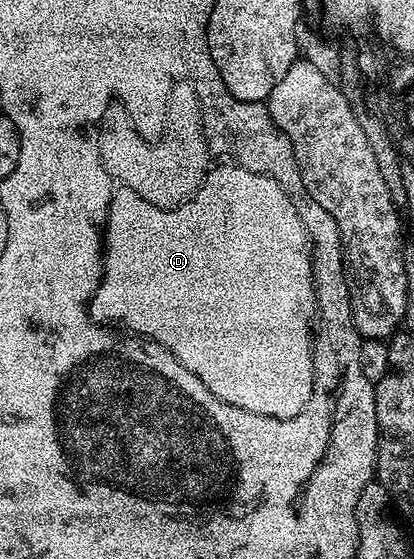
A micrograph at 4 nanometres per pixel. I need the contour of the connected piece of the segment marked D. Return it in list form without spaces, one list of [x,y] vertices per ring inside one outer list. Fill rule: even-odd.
[[[234,162],[216,163],[196,192],[174,206],[167,206],[171,208],[158,208],[153,201],[146,200],[141,193],[127,187],[131,186],[119,186],[112,191],[111,205],[107,208],[107,223],[103,229],[103,276],[89,301],[92,320],[104,326],[122,326],[128,333],[156,340],[161,347],[171,351],[181,366],[185,366],[185,370],[197,374],[207,389],[227,404],[278,420],[288,420],[301,414],[315,385],[315,363],[311,350],[317,309],[315,279],[311,269],[311,237],[303,225],[296,201],[285,194],[282,186],[273,178],[265,174],[253,174],[253,170],[245,170]]]

